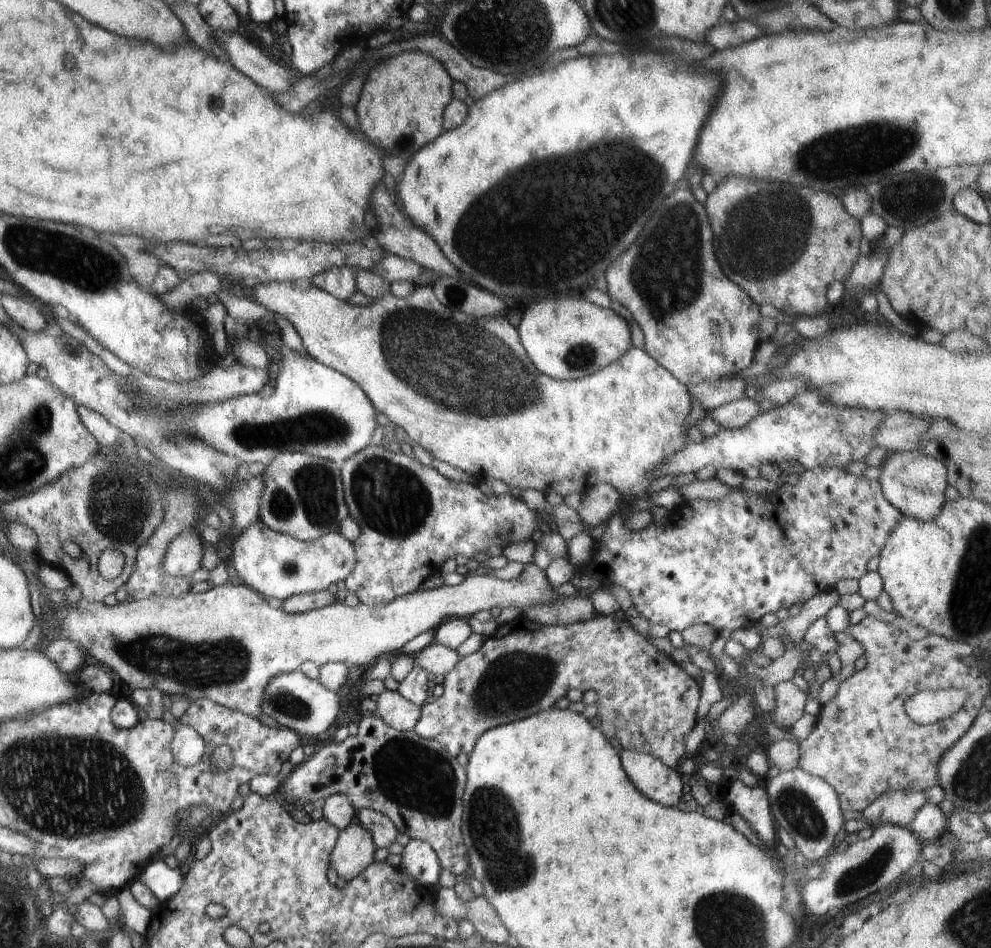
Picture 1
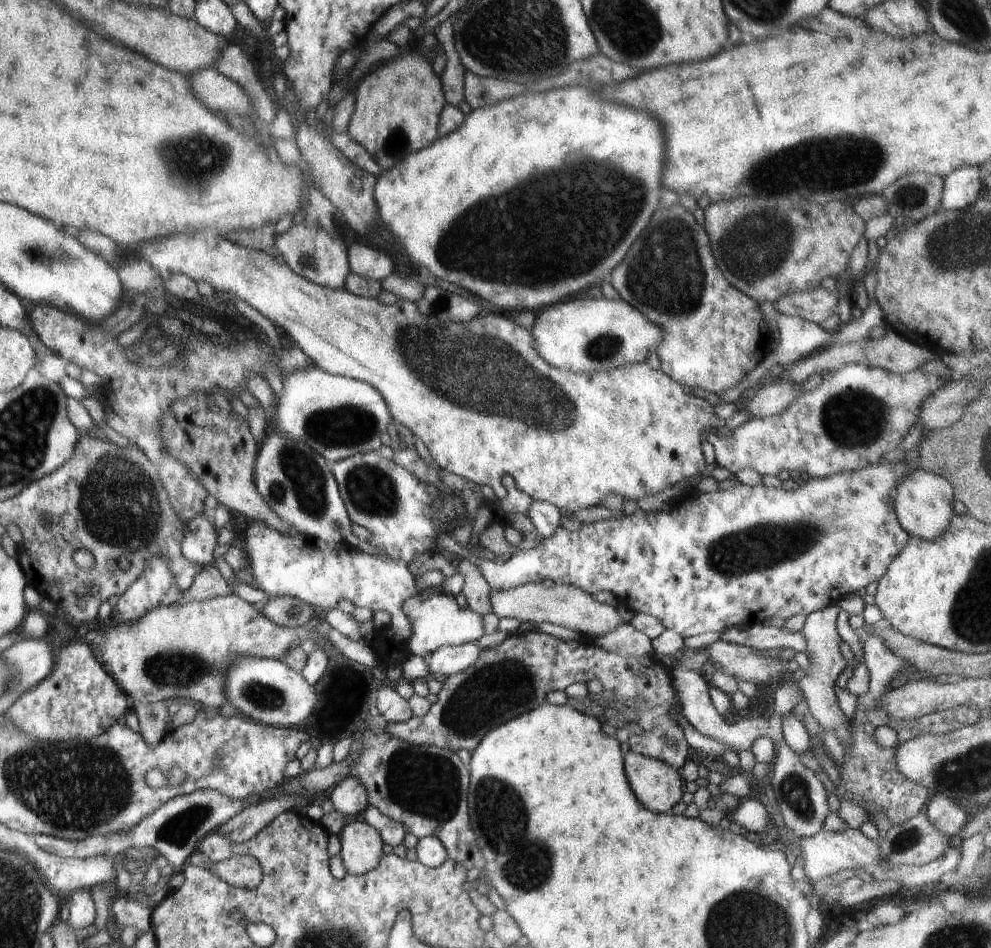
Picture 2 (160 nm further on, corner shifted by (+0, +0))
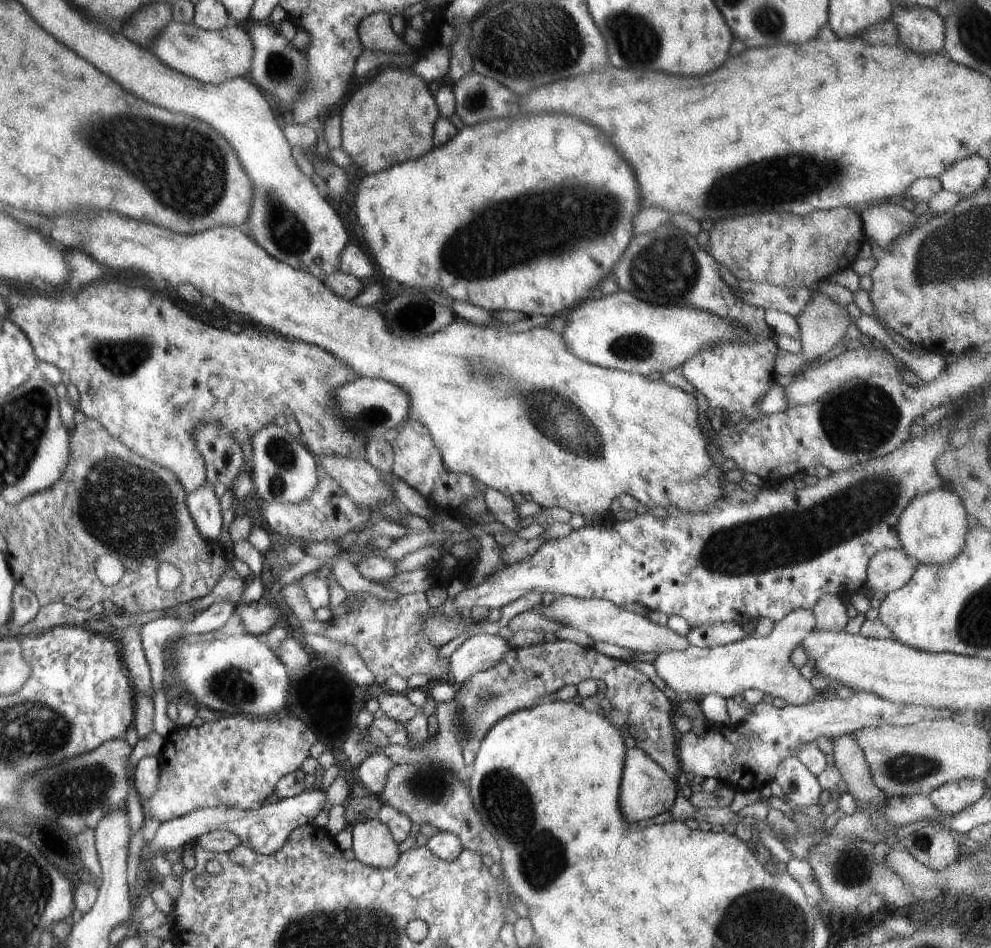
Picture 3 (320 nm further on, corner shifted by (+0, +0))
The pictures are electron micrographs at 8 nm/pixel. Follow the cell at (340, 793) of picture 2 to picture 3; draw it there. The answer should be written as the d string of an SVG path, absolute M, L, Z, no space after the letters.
M380 752L378 754L372 754L369 758L366 758L358 767L359 782L366 793L370 796L379 796L380 792L384 789L386 784L386 778L388 778L388 772L397 766L386 758L386 754L382 756Z

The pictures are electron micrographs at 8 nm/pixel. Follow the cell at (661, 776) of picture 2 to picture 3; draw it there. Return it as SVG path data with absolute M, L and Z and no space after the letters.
M630 748L625 755L625 764L620 786L620 810L626 822L641 822L670 812L678 793L679 782L672 779L648 754L639 748Z

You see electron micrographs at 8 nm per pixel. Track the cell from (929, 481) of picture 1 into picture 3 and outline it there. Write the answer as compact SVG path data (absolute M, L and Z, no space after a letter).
M940 488L912 498L902 512L897 528L902 551L915 564L946 564L962 552L969 527L962 500L954 492Z

